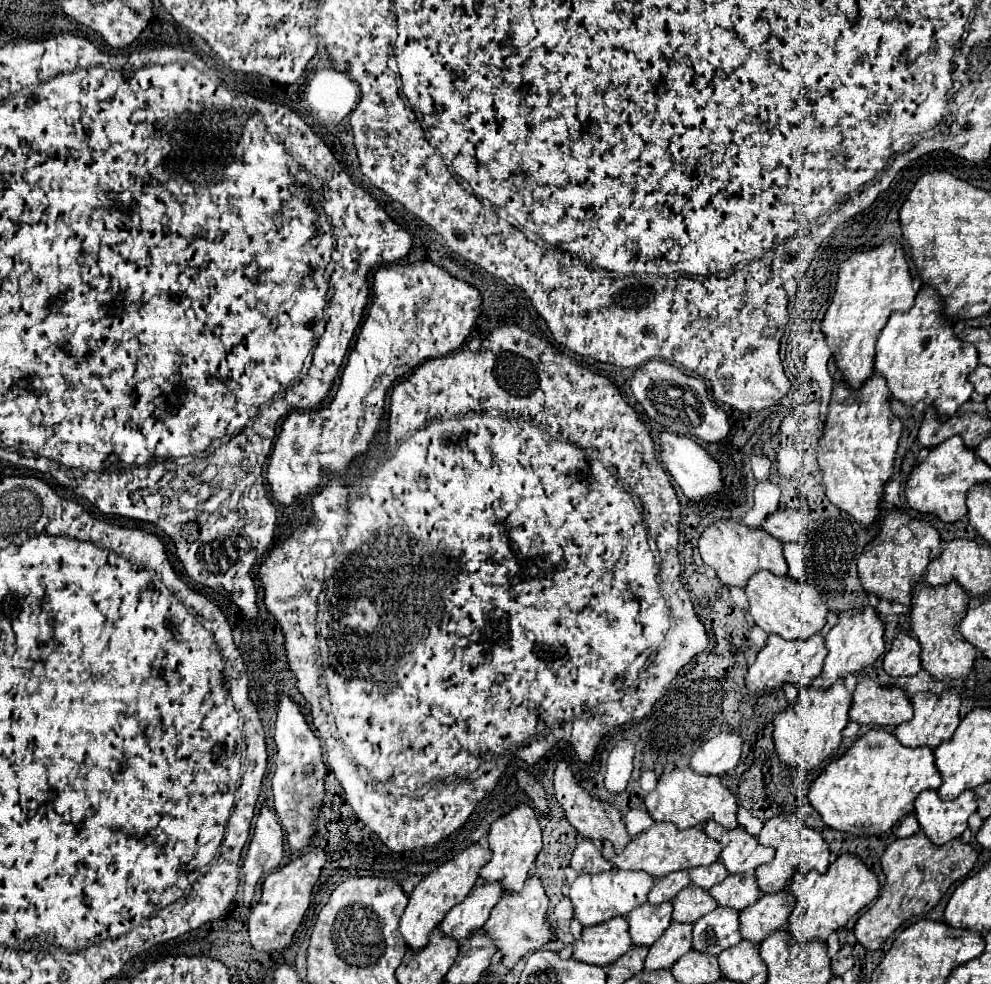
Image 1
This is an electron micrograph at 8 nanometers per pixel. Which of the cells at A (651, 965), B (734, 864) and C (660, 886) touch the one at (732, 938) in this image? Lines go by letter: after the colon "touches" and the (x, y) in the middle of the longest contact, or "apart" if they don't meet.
A: touches (691, 937)
B: apart
C: apart

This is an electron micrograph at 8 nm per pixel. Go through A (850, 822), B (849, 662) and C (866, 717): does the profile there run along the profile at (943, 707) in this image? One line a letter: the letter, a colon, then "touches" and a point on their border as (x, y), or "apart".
A: touches (907, 745)
B: apart
C: touches (909, 719)

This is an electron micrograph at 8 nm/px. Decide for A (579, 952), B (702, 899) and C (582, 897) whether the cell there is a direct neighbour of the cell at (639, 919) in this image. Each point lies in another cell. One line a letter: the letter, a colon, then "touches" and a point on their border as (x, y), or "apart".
A: touches (627, 932)
B: touches (672, 911)
C: touches (636, 907)

